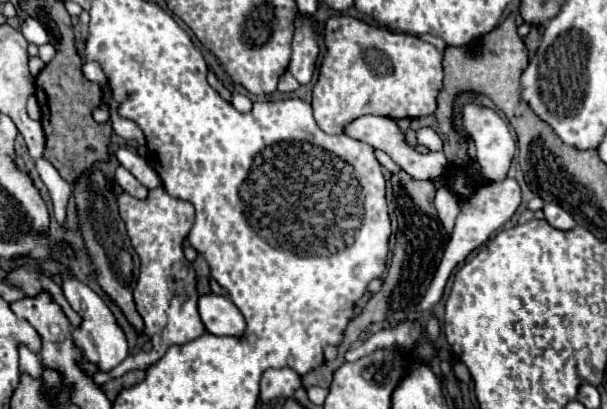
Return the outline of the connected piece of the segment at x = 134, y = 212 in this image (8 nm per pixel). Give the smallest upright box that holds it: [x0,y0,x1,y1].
[93,189,205,383]

